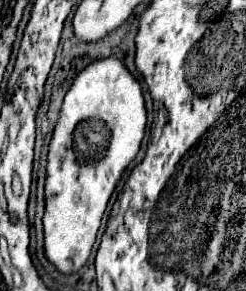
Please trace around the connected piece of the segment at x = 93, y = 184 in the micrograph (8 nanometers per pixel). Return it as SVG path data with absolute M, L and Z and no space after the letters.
M109 56L87 64L65 94L59 122L49 142L45 180L45 256L61 274L75 274L87 262L101 216L145 136L145 104L137 78Z

